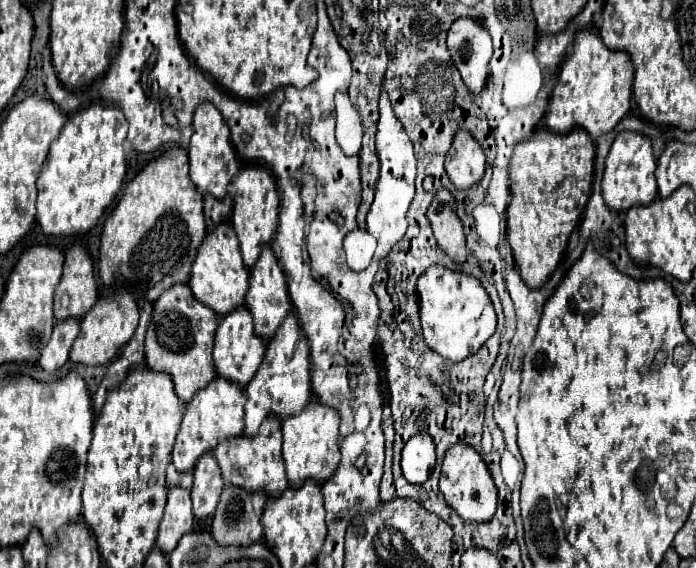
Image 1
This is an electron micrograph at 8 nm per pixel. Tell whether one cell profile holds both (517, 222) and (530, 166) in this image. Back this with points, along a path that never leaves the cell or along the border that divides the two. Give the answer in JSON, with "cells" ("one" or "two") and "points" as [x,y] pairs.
{"cells":"one","points":[[519,193]]}

